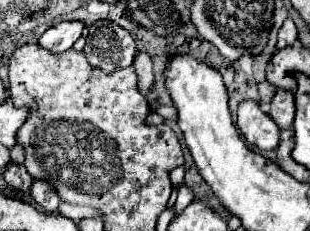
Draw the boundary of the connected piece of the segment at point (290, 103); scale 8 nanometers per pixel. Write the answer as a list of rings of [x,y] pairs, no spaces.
[[[276,89],[274,99],[270,103],[270,117],[276,121],[280,129],[288,129],[294,121],[294,95],[284,89]]]

